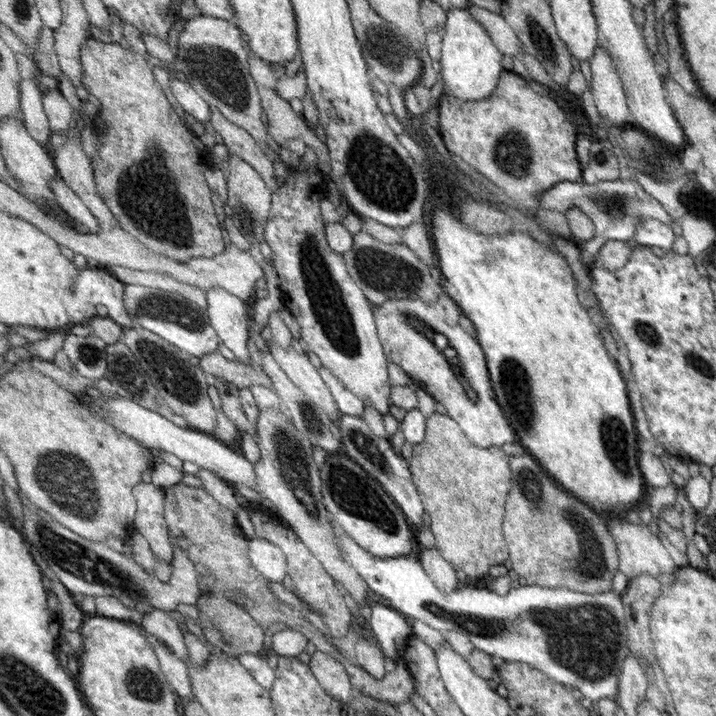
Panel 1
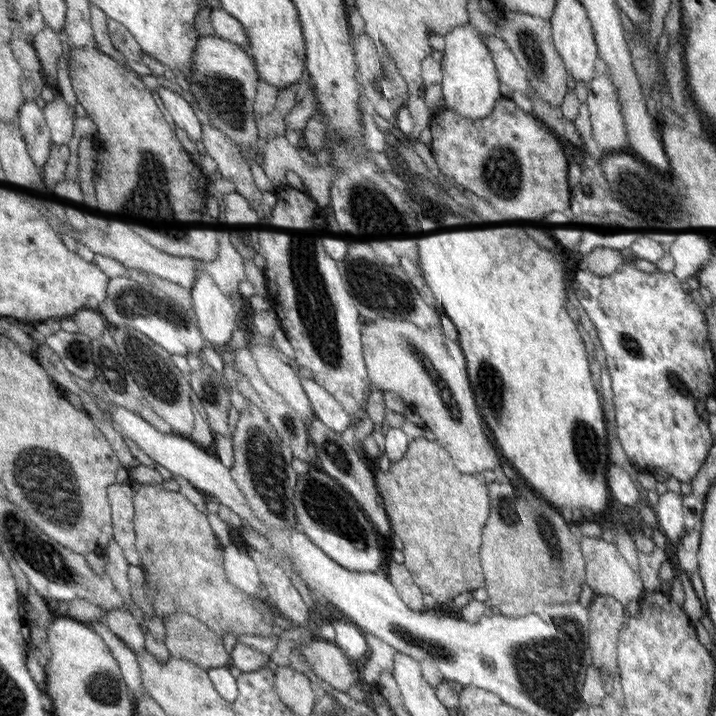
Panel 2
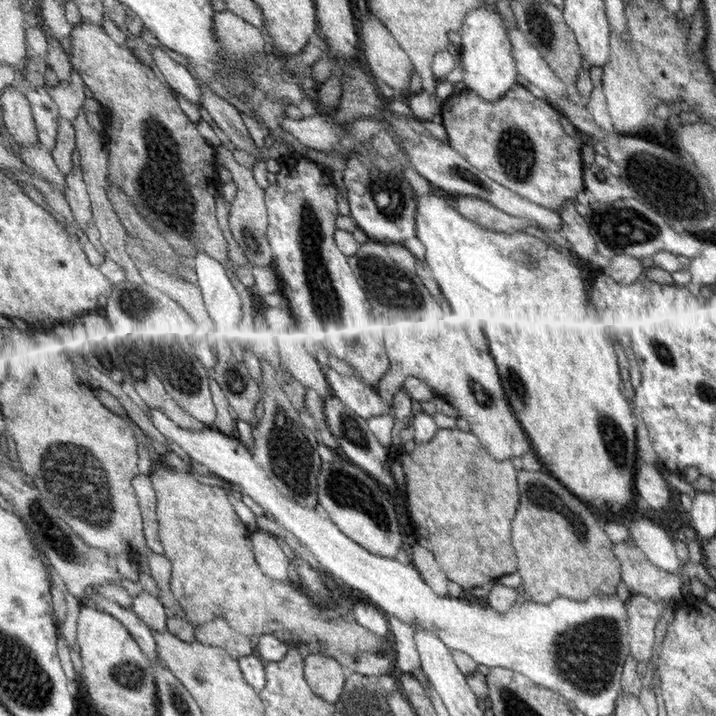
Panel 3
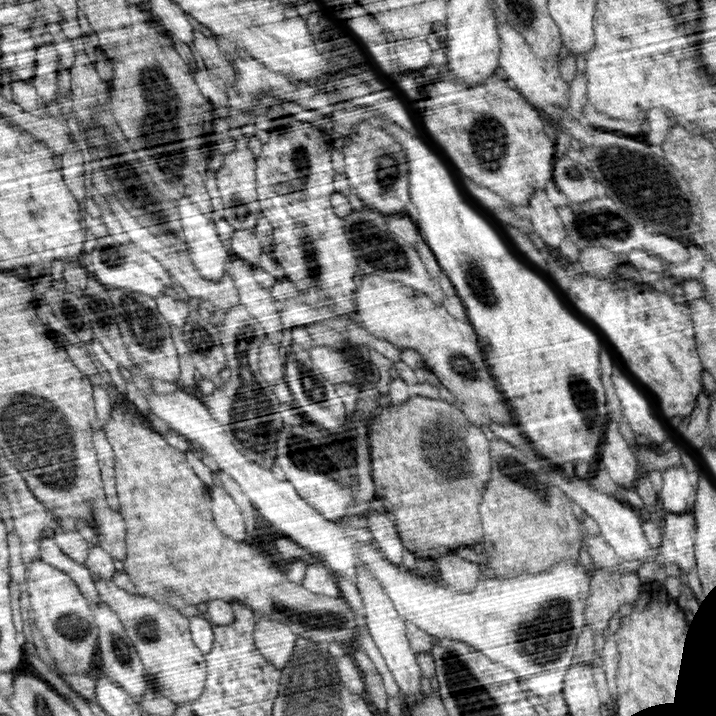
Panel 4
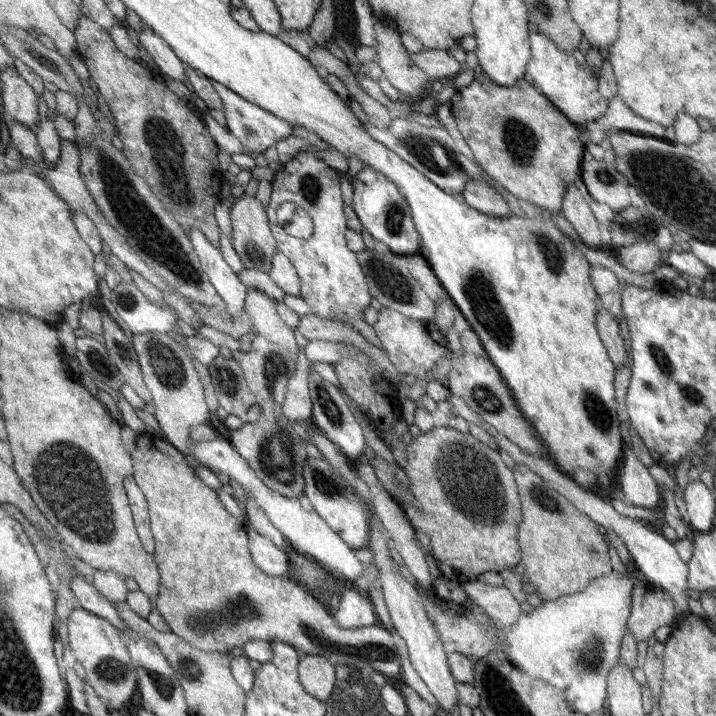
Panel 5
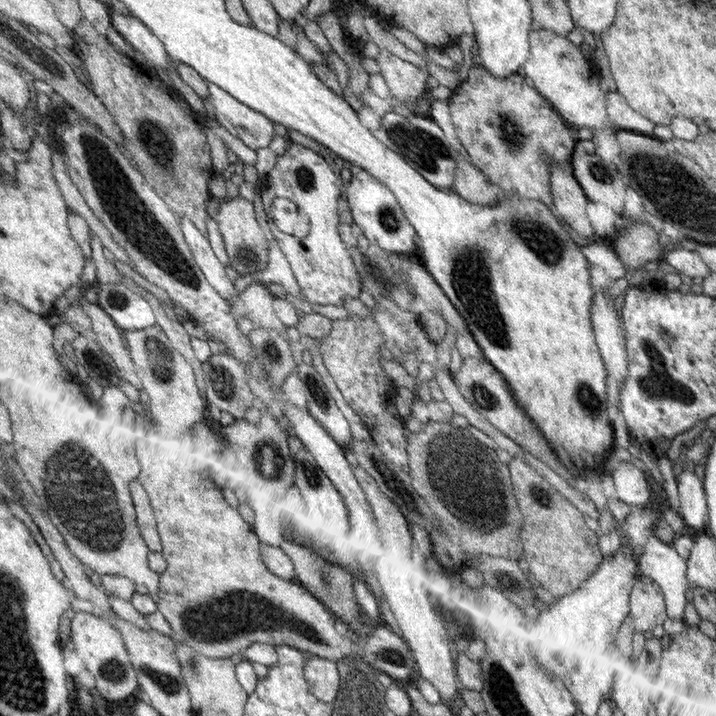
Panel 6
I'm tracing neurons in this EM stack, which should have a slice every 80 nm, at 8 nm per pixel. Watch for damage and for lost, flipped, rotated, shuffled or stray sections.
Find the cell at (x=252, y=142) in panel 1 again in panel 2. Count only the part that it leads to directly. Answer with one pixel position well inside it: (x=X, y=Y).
(x=228, y=157)

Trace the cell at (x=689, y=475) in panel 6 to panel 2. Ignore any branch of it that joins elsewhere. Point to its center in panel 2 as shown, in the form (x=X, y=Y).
(x=669, y=511)

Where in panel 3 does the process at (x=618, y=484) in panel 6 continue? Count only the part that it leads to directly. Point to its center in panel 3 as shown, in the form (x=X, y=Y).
(x=651, y=486)

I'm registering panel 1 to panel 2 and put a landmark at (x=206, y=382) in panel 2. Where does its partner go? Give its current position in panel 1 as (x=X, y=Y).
(x=221, y=375)

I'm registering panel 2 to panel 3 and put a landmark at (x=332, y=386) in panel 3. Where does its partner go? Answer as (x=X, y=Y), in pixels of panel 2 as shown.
(x=307, y=396)

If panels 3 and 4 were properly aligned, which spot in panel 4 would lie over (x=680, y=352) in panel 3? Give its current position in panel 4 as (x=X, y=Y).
(x=629, y=354)

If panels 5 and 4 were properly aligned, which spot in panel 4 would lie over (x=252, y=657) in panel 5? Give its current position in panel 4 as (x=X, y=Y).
(x=210, y=619)

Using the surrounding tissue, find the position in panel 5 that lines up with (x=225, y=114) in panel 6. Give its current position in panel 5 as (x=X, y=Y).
(x=231, y=117)

